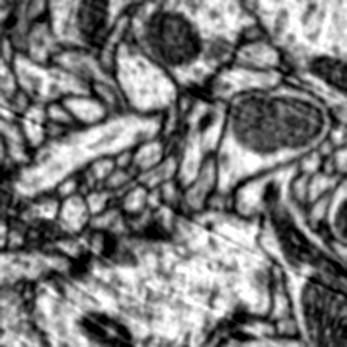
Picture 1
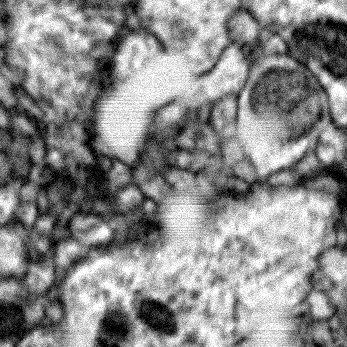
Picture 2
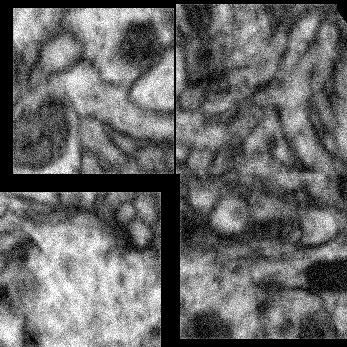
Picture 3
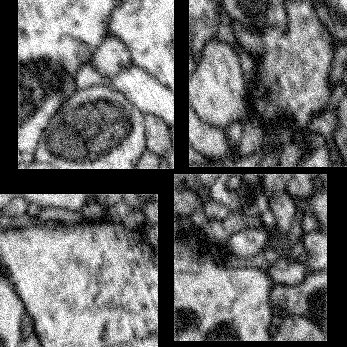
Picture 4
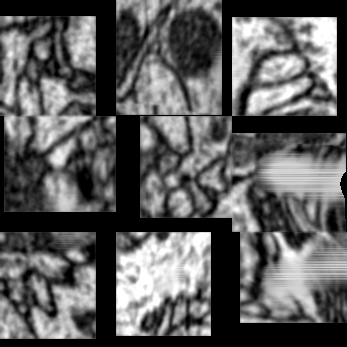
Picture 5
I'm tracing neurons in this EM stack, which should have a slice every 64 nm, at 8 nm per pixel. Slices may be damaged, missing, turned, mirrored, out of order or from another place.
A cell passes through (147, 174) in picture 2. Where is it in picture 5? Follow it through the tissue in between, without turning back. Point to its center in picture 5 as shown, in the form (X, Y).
(150, 195)

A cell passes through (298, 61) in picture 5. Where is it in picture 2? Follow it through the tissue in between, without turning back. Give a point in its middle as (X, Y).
(241, 28)

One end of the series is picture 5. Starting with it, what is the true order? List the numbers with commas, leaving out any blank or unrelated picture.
5, 1, 3, 4, 2

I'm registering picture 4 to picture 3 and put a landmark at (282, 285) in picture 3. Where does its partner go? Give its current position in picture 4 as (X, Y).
(284, 310)

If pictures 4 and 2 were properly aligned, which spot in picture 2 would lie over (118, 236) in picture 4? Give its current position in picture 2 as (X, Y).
(222, 209)

